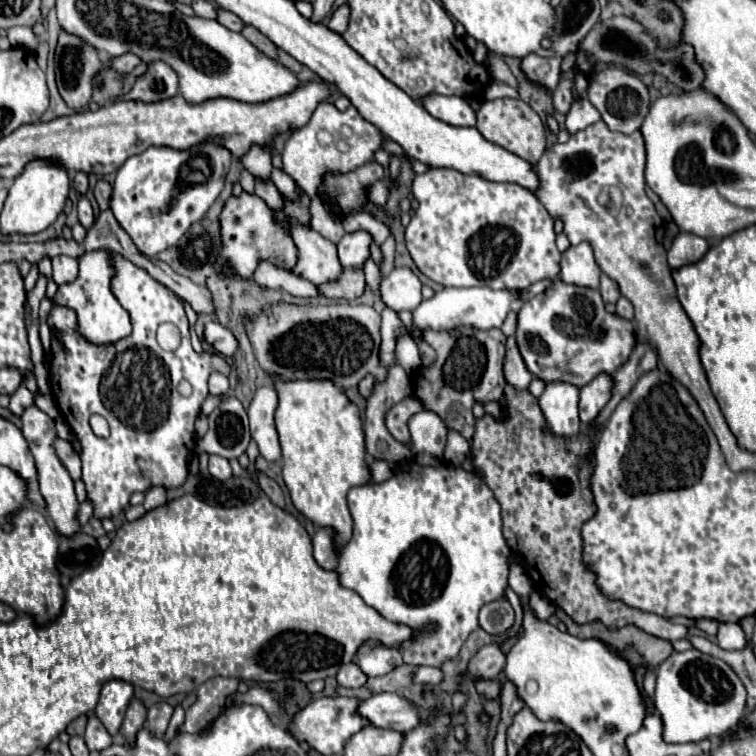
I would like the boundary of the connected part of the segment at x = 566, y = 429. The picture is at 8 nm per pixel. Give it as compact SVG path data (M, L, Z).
M548 382L544 394L538 398L540 408L546 416L548 430L570 438L580 432L578 418L578 398L580 388L570 382Z

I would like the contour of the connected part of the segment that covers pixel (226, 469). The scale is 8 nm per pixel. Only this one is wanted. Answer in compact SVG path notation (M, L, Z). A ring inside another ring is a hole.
M210 456L208 472L216 480L228 480L232 476L232 468L228 466L228 460L222 458L222 456Z

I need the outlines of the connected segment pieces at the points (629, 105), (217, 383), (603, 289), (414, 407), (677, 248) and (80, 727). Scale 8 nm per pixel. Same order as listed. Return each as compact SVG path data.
M616 66L604 68L596 78L590 80L588 100L598 108L608 128L614 132L622 132L622 134L630 134L638 130L650 108L650 96L648 96L648 88L644 86L644 82L632 72L626 72L624 68L616 68Z
M215 372L210 375L208 380L209 393L212 395L227 394L230 384L228 377Z
M606 274L600 276L600 294L602 294L604 302L610 302L610 304L616 304L616 300L620 298L618 284L614 284L614 280L610 280Z
M410 394L404 404L396 404L385 416L385 423L392 436L400 442L410 442L410 432L406 422L414 412L420 412L424 406L422 402Z
M680 232L674 238L672 248L668 250L668 264L672 270L678 270L686 264L698 262L706 252L708 252L706 238L700 238L696 234L688 234L688 232Z
M82 714L68 724L66 732L68 732L68 736L84 736L84 728L86 728L86 716Z

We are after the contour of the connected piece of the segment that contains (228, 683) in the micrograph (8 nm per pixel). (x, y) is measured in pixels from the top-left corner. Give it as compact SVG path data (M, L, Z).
M210 678L198 688L198 700L186 710L186 722L180 726L182 732L200 732L208 720L214 720L222 712L228 694L234 694L238 688L238 678Z

